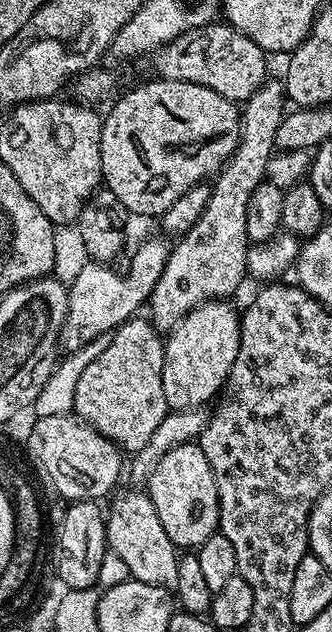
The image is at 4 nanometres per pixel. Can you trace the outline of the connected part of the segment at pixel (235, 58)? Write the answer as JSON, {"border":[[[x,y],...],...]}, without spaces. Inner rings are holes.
{"border":[[[211,21],[205,27],[193,27],[190,31],[185,31],[165,47],[153,52],[153,59],[153,74],[157,78],[204,85],[220,93],[220,97],[235,101],[250,99],[252,93],[256,93],[256,89],[268,78],[267,52],[256,45],[256,41],[244,37],[244,33],[225,21]]]}

